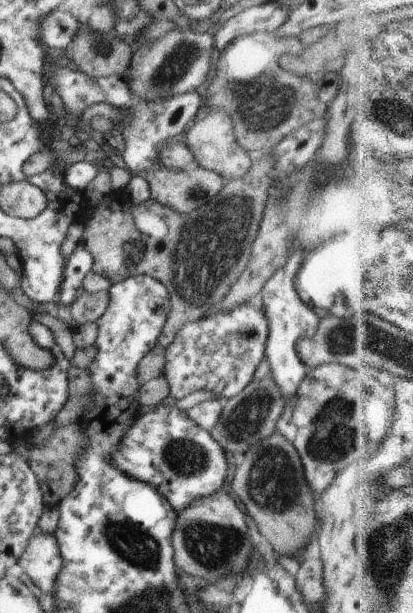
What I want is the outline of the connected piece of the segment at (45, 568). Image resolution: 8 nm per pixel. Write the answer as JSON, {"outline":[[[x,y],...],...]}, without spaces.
{"outline":[[[37,529],[17,565],[43,594],[55,595],[55,581],[63,567],[63,557],[55,535],[40,533]]]}

